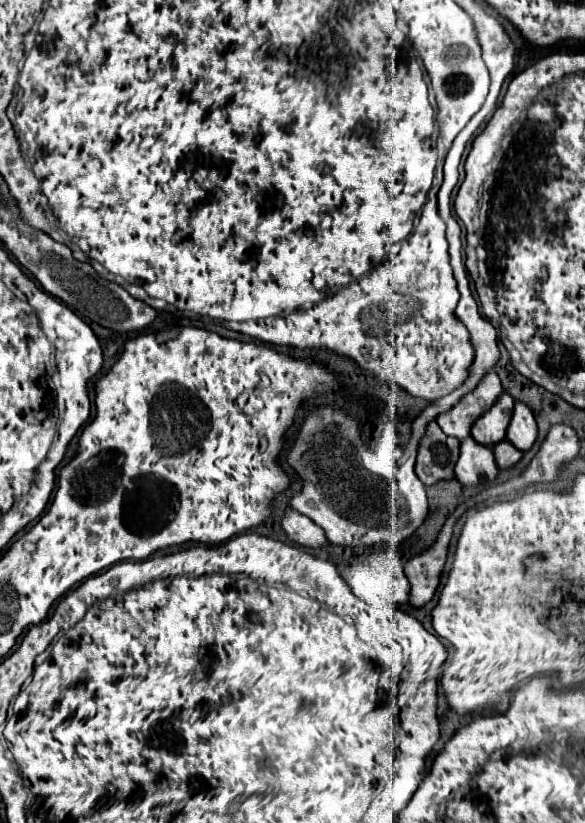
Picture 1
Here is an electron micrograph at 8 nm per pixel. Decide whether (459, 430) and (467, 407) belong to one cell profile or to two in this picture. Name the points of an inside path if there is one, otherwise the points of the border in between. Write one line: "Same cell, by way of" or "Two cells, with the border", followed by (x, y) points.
Same cell, by way of (462, 419)

